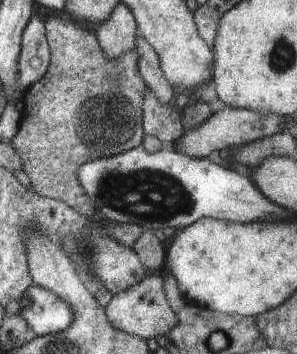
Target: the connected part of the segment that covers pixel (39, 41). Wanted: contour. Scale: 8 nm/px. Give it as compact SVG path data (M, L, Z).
M31 16L23 32L21 56L19 56L19 88L23 94L35 84L43 80L51 68L51 44L47 42L47 32L43 32L43 20L39 16Z

